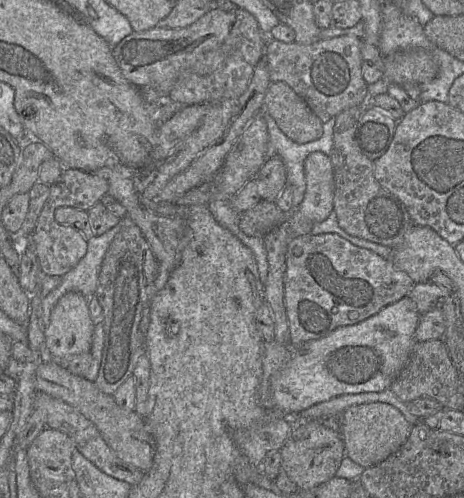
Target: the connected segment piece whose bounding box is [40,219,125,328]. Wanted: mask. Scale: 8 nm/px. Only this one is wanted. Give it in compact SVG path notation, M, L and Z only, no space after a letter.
M119 219L115 227L87 241L87 252L84 257L61 277L58 287L42 299L40 319L43 328L48 325L52 309L63 295L68 292L79 292L83 296L91 296L95 293L105 254L124 224L125 219Z

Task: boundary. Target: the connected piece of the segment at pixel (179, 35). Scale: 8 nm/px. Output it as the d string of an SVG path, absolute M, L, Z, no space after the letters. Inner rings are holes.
M213 8L192 25L185 28L168 29L157 26L143 32L132 32L112 48L113 58L124 78L137 88L158 87L166 80L175 80L168 93L167 100L182 106L200 105L218 102L224 99L239 99L247 90L255 67L265 54L268 35L265 35L257 20L248 11L237 8L224 12ZM221 50L225 54L222 65L213 73L201 75L192 71L192 67L208 52Z

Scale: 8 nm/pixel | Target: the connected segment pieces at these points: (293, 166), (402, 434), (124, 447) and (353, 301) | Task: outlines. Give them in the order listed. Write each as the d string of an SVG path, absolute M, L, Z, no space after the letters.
M263 112L263 118L267 125L270 154L278 156L285 165L286 180L292 188L292 203L296 209L306 191L305 159L313 152L322 152L330 156L336 118L332 117L323 123L323 134L318 140L306 144L297 144L288 138L267 112Z
M382 402L354 405L338 415L338 432L344 441L346 456L364 469L396 452L408 439L412 427L398 409Z
M40 360L35 371L35 388L60 399L78 410L91 421L108 446L125 463L147 472L153 465L155 440L149 429L136 412L119 407L113 396L105 394L95 385L81 376L74 375L55 361Z
M310 233L288 242L283 284L289 346L294 349L306 342L322 338L342 326L357 324L377 314L407 296L415 282L407 273L396 269L389 259L358 247L337 234Z

